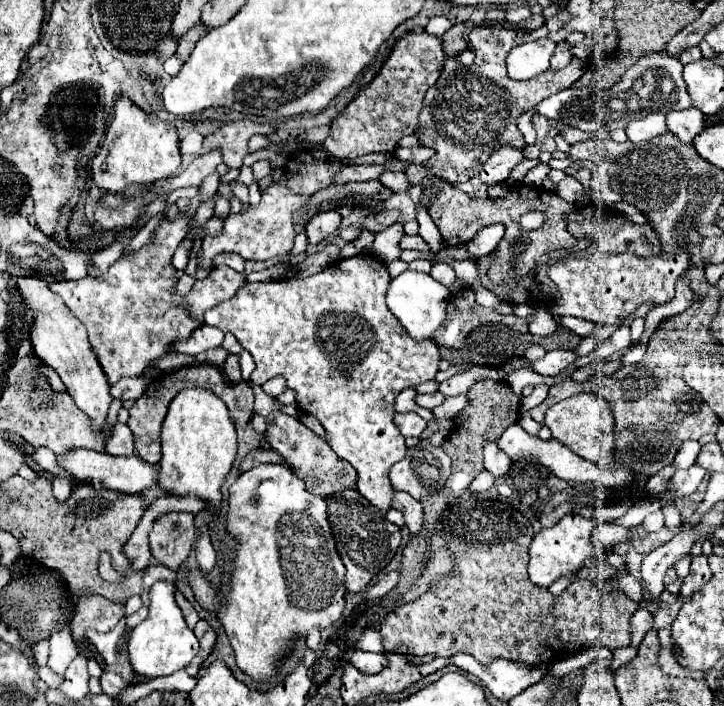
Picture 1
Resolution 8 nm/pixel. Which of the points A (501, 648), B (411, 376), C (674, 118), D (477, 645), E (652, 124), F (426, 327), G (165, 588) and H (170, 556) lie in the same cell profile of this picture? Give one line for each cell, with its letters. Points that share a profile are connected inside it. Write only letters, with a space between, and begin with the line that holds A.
A D
B
C
E
F
G
H

